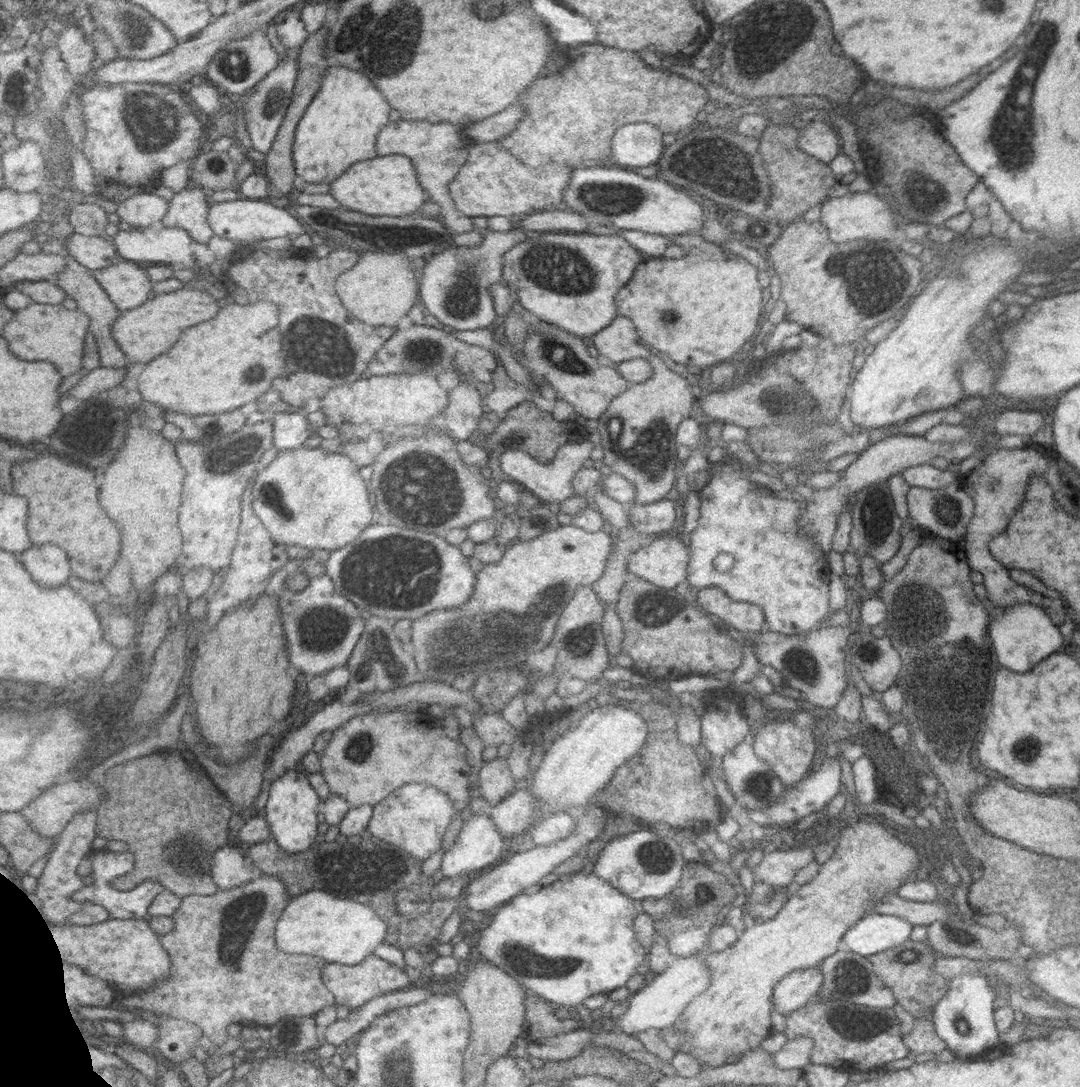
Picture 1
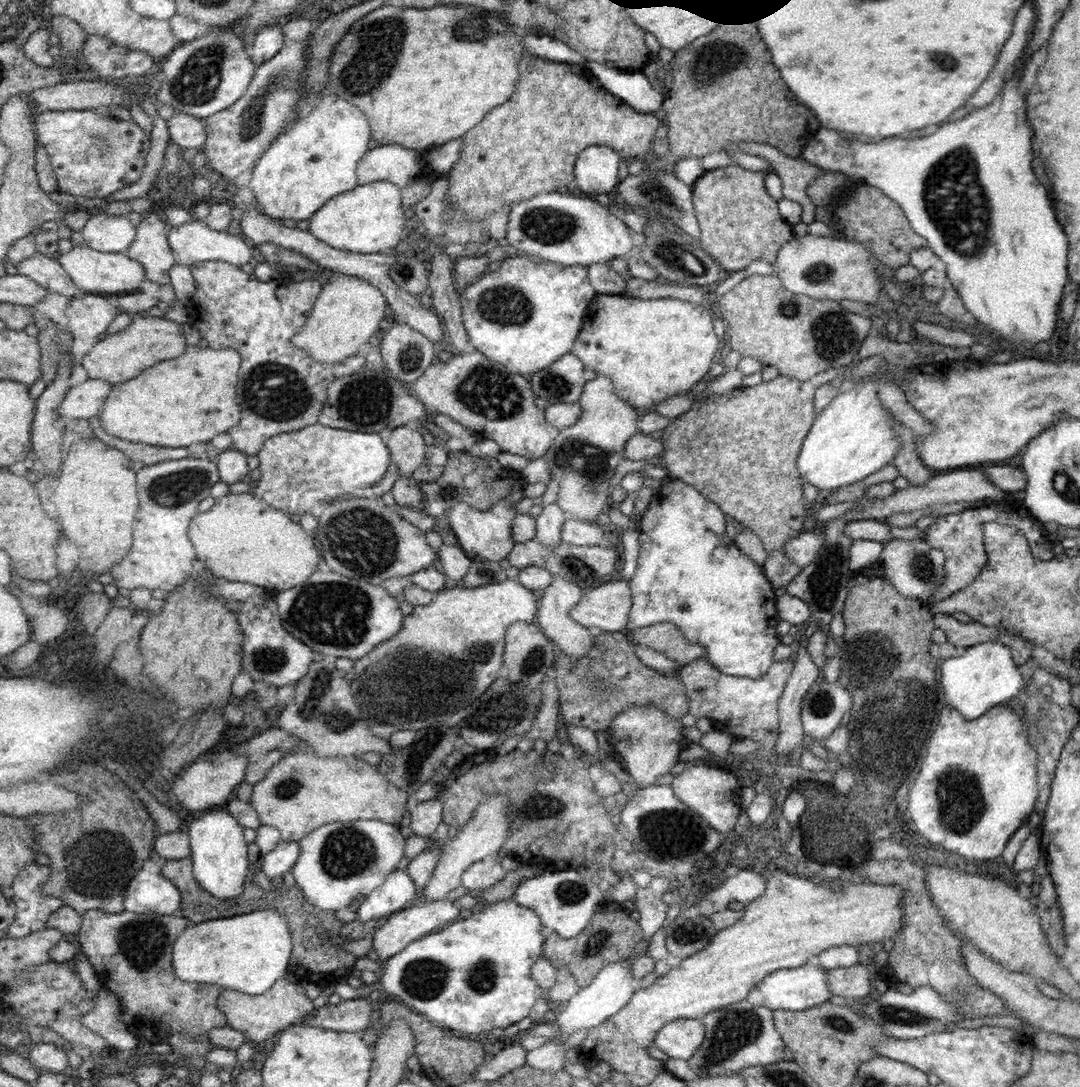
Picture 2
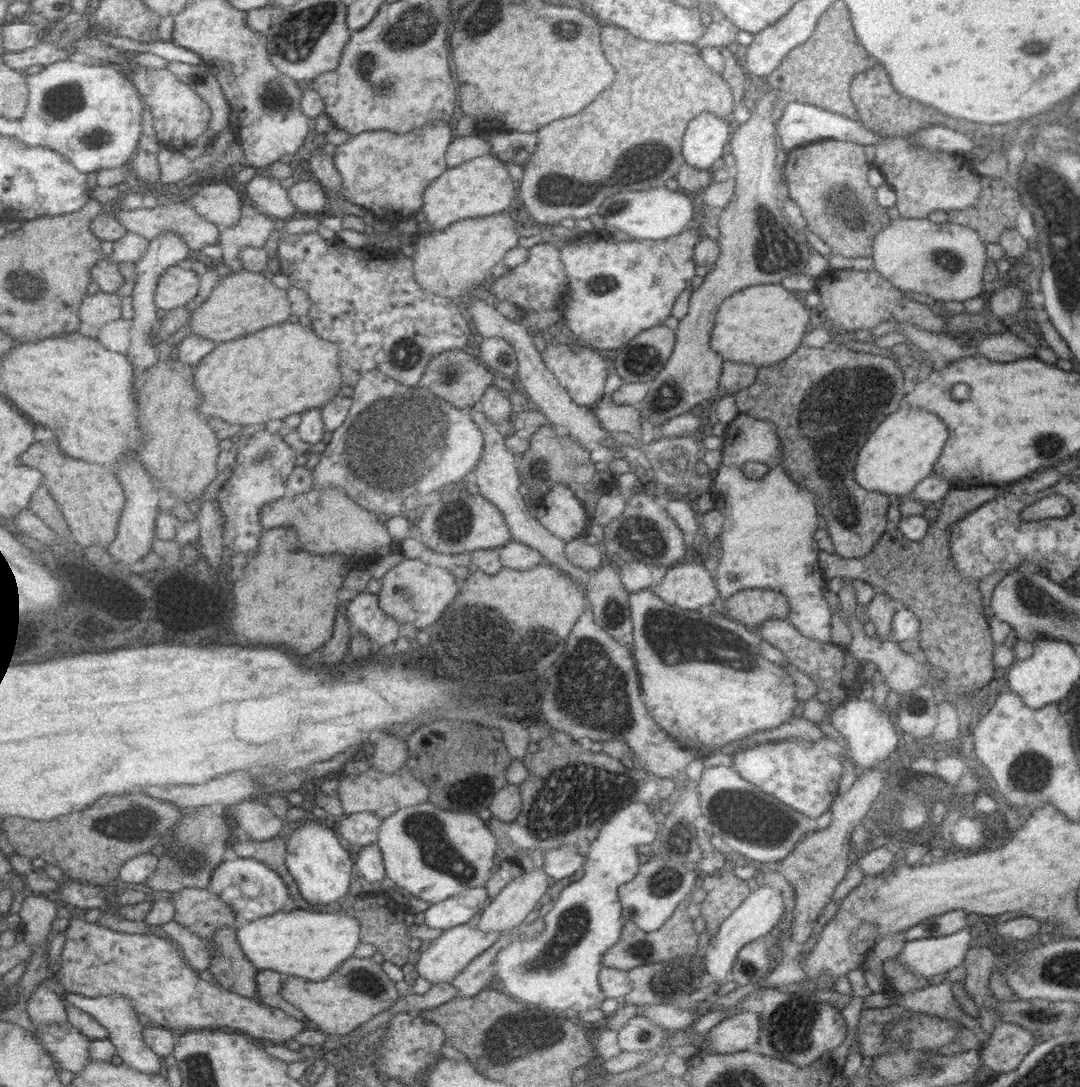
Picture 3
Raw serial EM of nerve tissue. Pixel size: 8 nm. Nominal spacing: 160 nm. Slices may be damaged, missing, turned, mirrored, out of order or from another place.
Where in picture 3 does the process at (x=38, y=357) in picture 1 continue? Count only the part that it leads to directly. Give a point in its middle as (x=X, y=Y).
(x=99, y=309)

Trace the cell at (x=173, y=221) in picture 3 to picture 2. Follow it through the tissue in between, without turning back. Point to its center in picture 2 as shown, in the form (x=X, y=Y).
(x=93, y=271)

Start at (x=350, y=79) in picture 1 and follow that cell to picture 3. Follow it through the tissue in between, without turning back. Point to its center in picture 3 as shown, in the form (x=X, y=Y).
(x=386, y=173)

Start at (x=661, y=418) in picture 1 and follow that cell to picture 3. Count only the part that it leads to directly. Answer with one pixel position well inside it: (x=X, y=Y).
(x=756, y=247)

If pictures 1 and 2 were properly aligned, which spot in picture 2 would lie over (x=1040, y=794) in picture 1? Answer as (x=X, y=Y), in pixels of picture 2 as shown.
(x=963, y=865)

